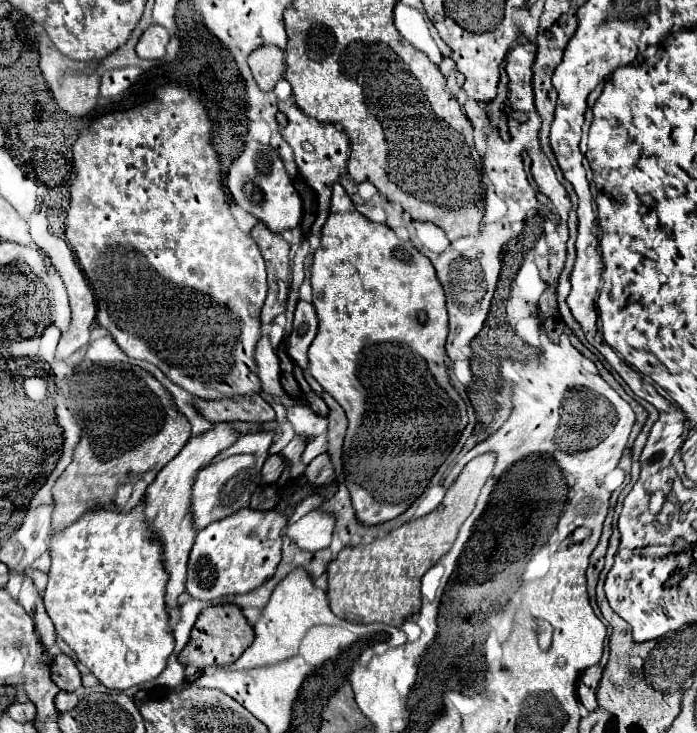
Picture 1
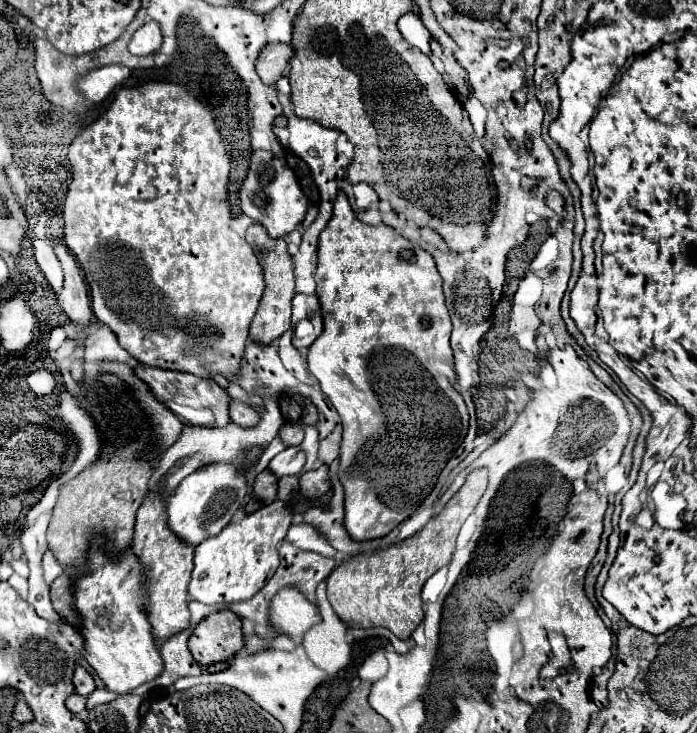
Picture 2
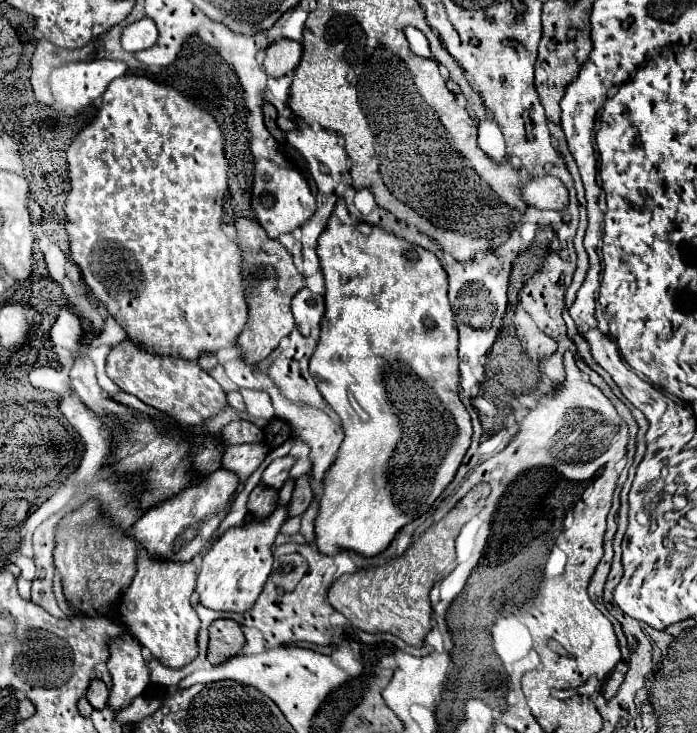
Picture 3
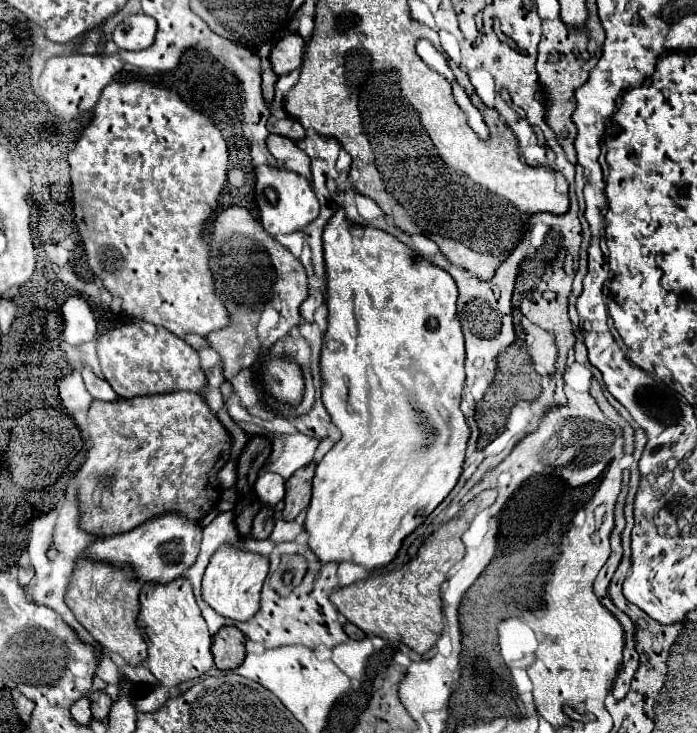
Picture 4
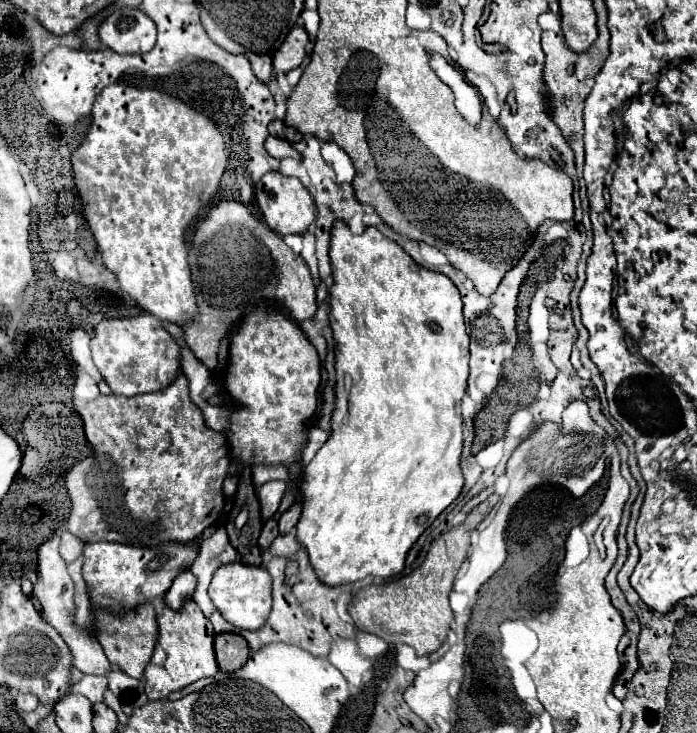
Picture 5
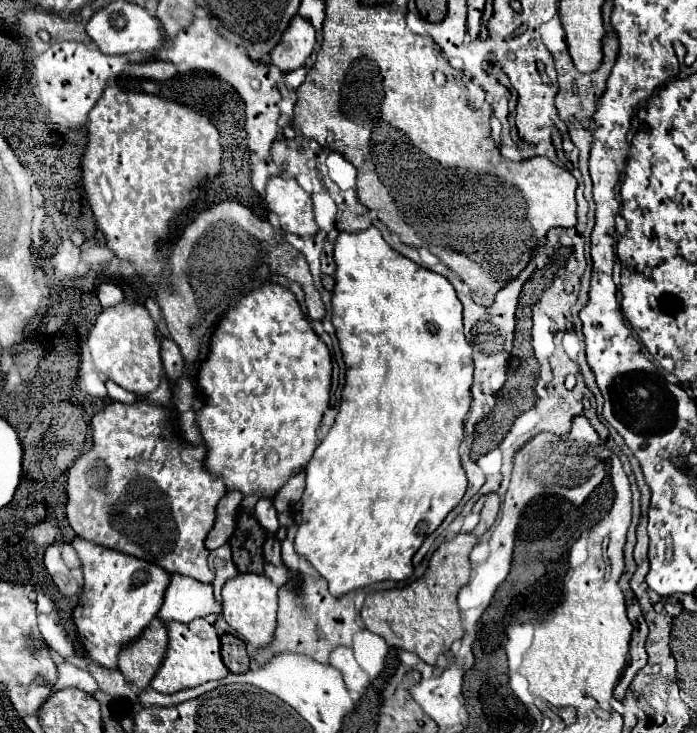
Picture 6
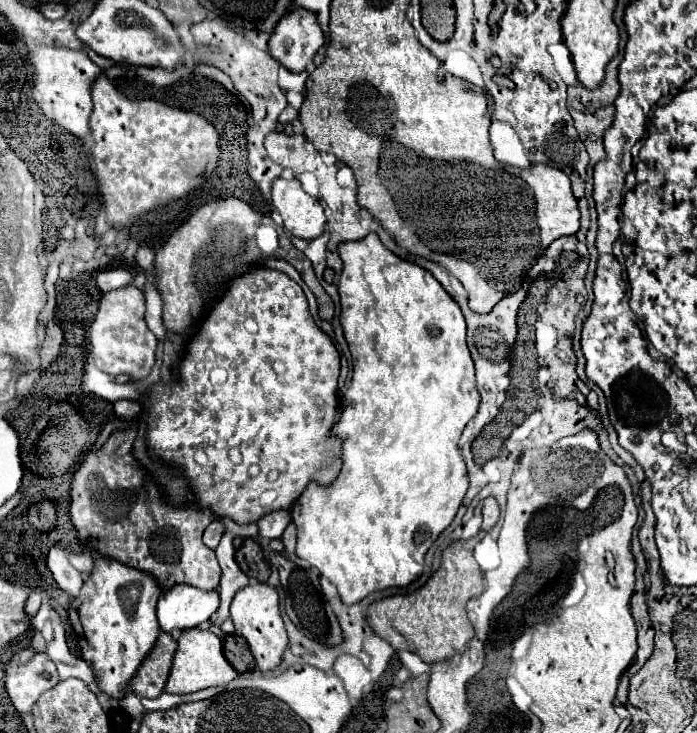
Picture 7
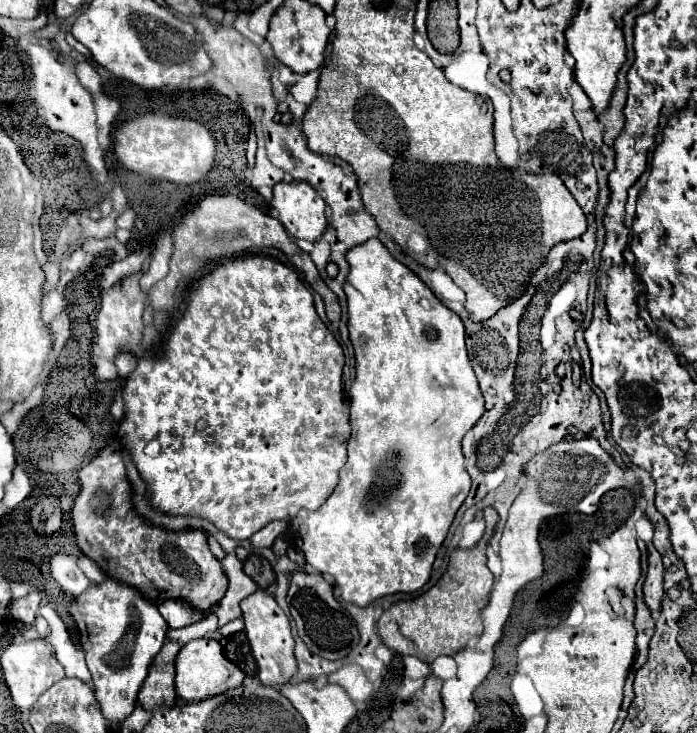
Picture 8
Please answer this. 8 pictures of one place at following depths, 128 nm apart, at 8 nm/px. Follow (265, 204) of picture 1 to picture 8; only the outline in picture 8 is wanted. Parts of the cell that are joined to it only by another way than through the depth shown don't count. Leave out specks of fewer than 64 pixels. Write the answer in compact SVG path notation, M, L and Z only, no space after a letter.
M280 182L272 206L290 236L316 242L326 226L326 202L308 182Z

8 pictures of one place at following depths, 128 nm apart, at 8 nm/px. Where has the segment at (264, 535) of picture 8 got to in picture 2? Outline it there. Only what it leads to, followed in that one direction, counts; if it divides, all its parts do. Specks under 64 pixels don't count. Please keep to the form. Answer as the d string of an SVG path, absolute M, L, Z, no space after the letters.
M292 446L292 448L286 448L280 454L276 454L270 460L268 470L278 478L282 478L282 476L298 476L302 466L304 466L304 460L306 460L304 452L298 446Z

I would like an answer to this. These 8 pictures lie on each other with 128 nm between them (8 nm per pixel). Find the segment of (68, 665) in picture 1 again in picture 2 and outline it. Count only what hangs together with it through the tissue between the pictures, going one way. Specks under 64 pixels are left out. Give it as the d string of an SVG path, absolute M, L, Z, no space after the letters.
M82 666L76 668L76 674L74 674L74 686L76 686L76 692L82 694L82 696L90 696L90 694L96 690L96 684L94 684L92 674L86 672Z

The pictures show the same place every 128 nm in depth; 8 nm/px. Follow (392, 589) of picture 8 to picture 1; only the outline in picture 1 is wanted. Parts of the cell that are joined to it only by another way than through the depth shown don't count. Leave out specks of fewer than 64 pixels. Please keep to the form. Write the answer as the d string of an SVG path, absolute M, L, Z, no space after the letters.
M334 184L332 192L332 206L330 206L330 216L322 228L322 250L314 252L314 262L312 262L312 290L314 290L314 308L318 312L318 336L310 344L308 352L308 372L314 376L314 380L344 408L346 418L348 418L348 432L344 438L344 482L348 486L352 506L356 510L356 520L364 526L376 526L384 524L388 520L394 520L402 512L410 508L410 504L426 490L430 478L436 474L436 470L442 466L442 462L448 458L452 448L456 446L462 430L468 424L468 414L466 414L466 404L454 390L448 378L448 362L446 362L446 336L448 336L448 314L446 314L446 300L444 300L444 290L442 284L436 278L436 270L432 262L418 252L418 248L412 242L400 240L394 230L390 230L386 224L374 224L366 220L352 204L348 198L346 190L340 184Z

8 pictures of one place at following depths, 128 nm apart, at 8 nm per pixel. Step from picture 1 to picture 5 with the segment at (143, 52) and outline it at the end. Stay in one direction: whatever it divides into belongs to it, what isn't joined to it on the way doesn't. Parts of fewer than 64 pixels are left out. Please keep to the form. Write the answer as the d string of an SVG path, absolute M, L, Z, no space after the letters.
M118 8L98 26L98 38L118 54L140 54L154 48L156 24L138 8Z

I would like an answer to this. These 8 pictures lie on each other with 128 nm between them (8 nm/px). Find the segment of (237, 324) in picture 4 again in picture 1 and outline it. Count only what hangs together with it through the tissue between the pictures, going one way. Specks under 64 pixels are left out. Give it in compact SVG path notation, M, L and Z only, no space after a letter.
M262 222L252 228L250 236L266 260L268 296L260 314L260 322L270 324L278 314L286 312L290 292L290 244L280 234L270 232Z

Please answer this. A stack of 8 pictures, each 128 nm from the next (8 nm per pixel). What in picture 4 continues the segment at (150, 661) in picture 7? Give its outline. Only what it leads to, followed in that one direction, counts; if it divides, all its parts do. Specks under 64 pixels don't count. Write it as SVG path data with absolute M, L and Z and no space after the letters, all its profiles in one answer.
M82 556L76 562L66 594L66 604L72 608L78 622L92 634L92 638L108 652L120 654L130 666L140 666L148 656L144 636L136 624L140 612L140 588L142 584L132 580L130 570L126 572L126 568L96 564Z

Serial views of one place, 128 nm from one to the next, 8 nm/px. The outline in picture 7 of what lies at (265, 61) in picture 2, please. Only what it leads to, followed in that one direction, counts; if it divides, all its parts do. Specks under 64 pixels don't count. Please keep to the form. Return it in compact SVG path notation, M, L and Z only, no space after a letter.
M294 6L276 24L268 42L268 52L290 72L304 72L322 44L324 34L318 16L306 8Z

